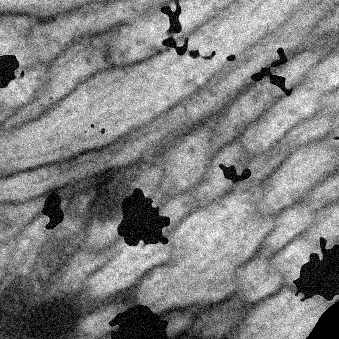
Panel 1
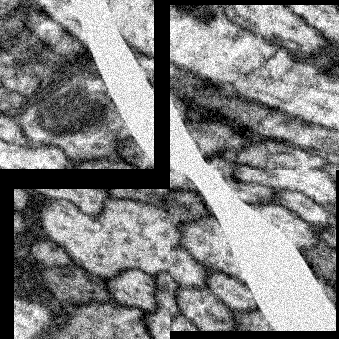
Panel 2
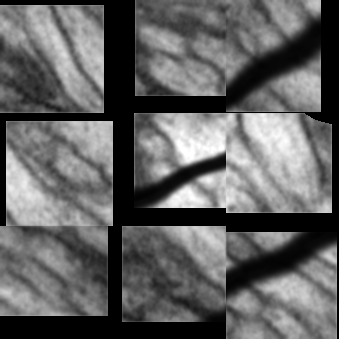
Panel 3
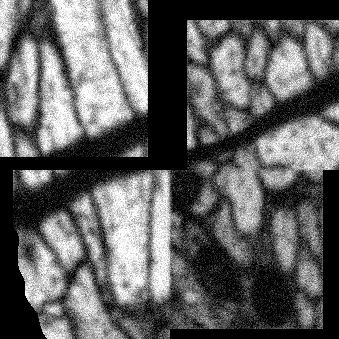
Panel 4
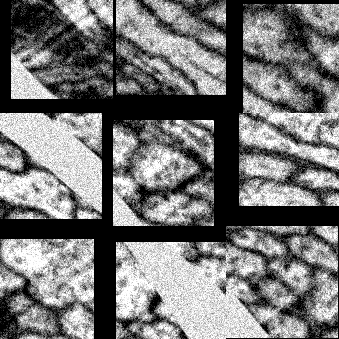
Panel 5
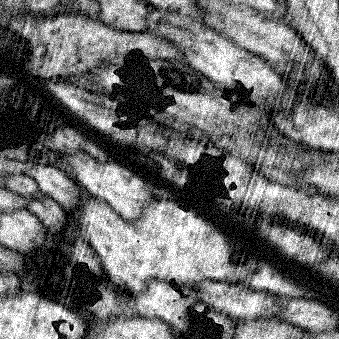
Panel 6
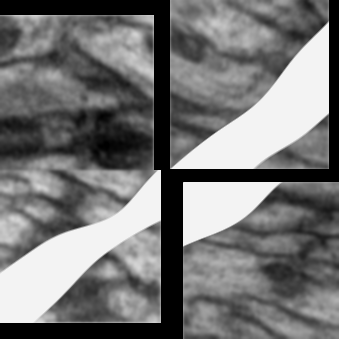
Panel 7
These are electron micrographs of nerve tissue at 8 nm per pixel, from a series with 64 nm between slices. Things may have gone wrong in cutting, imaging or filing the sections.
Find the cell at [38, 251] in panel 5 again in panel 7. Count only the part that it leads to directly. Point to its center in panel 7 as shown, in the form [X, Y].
[223, 270]

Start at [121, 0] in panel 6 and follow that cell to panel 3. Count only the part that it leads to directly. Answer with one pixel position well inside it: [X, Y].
[68, 165]

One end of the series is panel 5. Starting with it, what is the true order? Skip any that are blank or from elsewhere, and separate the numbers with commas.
5, 3, 1, 4, 2, 7, 6

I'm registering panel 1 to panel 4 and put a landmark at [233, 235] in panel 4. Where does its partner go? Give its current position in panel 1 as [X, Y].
[89, 269]

